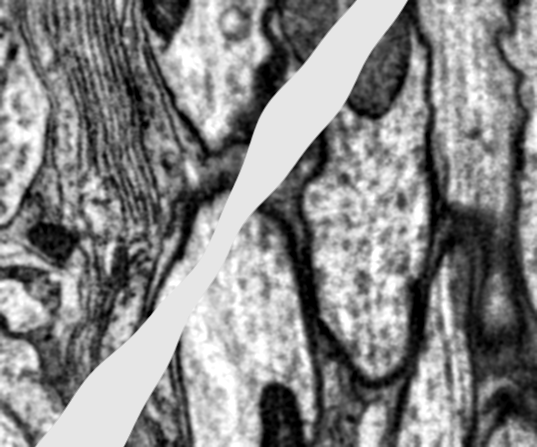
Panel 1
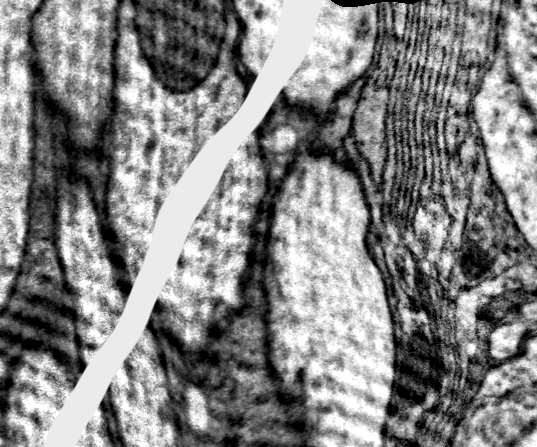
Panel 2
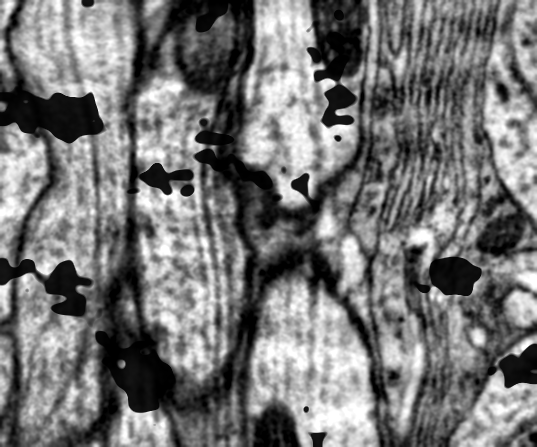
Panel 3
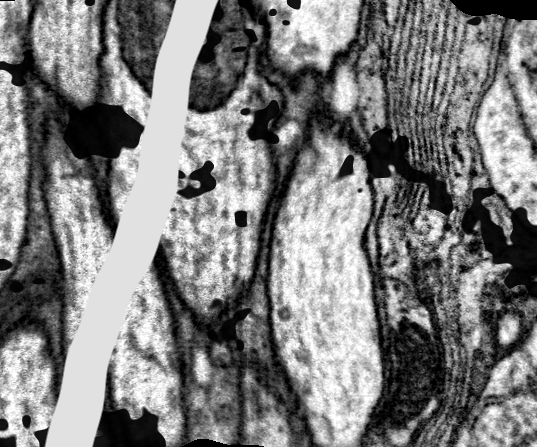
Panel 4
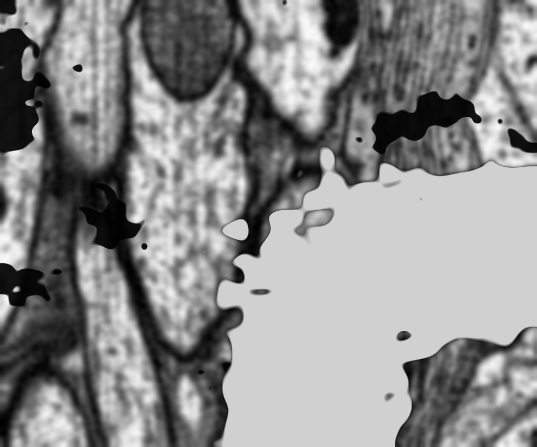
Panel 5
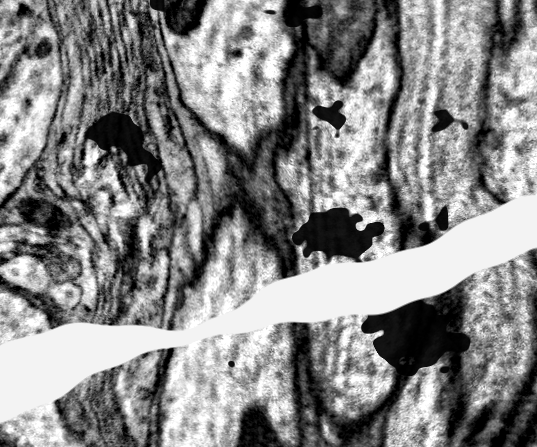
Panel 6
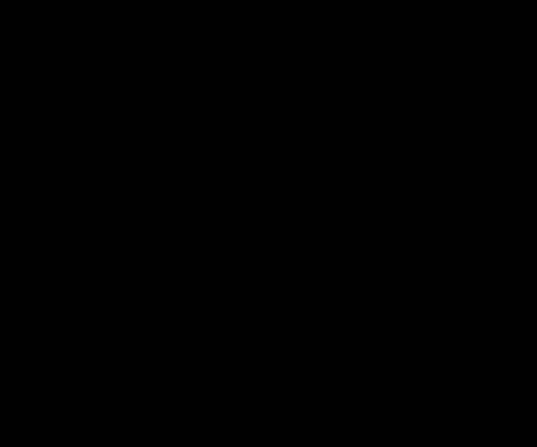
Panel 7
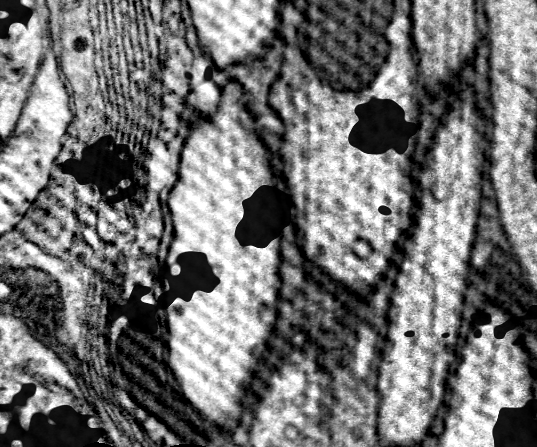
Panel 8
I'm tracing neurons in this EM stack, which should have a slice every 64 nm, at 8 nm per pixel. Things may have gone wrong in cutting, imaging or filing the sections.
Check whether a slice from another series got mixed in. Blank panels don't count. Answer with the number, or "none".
none

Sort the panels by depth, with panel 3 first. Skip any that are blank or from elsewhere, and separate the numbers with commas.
3, 6, 1, 5, 2, 4, 8

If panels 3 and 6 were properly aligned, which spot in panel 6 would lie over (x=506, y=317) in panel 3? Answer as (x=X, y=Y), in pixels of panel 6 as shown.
(x=38, y=280)

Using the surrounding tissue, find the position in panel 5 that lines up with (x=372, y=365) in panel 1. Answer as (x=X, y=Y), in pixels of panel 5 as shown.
(x=187, y=348)

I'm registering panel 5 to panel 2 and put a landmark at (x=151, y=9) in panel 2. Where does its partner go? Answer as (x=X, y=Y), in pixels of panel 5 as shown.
(x=158, y=19)

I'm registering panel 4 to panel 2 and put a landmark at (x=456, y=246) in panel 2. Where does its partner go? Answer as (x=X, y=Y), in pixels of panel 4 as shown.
(x=456, y=235)

